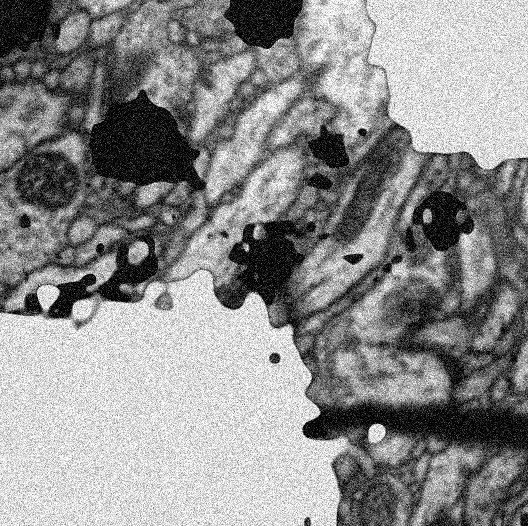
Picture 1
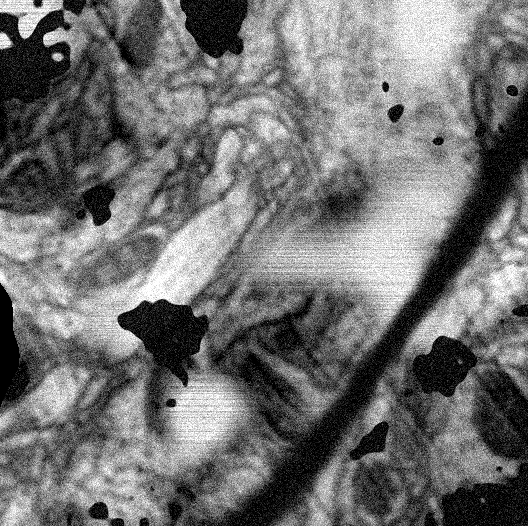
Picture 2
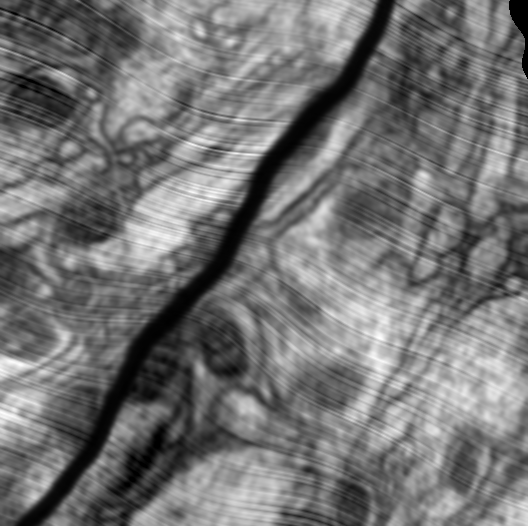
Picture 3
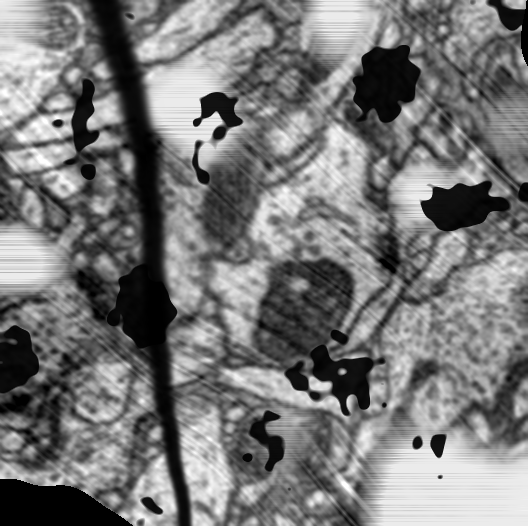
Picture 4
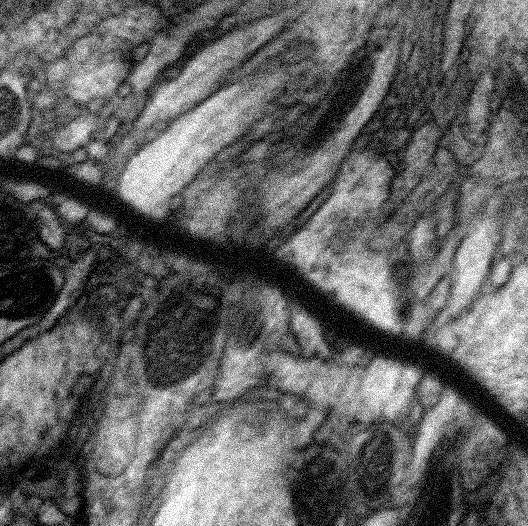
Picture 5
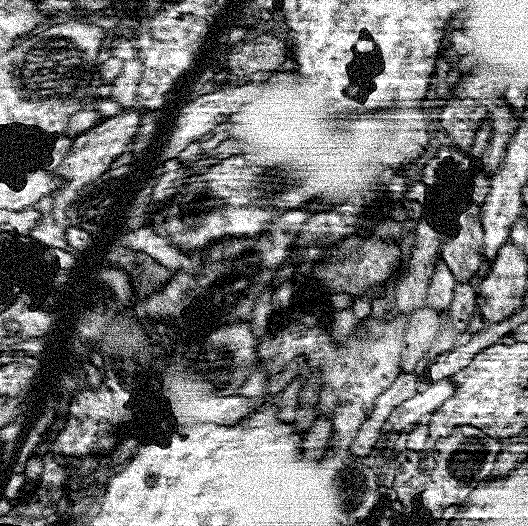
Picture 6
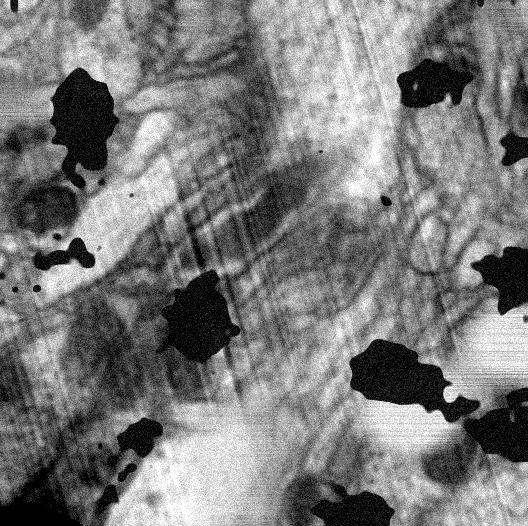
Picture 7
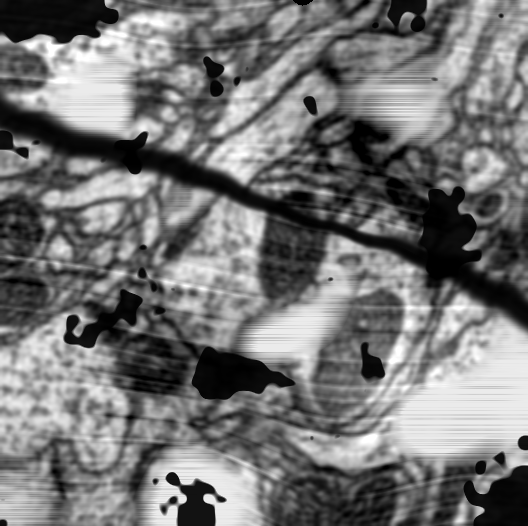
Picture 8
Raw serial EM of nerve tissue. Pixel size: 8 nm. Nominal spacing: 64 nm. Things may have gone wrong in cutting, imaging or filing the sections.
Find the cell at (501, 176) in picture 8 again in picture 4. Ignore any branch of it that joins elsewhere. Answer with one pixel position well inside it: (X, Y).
(424, 88)

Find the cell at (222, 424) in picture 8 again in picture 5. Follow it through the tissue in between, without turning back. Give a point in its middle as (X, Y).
(200, 416)

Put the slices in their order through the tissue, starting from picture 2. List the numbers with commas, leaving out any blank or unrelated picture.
2, 7, 6, 3, 1, 5, 4, 8

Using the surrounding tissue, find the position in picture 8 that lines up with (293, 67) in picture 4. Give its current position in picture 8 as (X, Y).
(337, 137)

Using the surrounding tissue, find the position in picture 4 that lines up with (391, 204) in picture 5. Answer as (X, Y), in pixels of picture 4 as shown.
(370, 187)

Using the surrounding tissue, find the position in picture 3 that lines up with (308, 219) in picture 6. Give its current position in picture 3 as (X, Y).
(282, 233)

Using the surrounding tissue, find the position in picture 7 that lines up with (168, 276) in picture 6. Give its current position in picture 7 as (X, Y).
(161, 298)

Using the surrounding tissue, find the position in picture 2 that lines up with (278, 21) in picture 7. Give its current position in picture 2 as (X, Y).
(309, 39)

